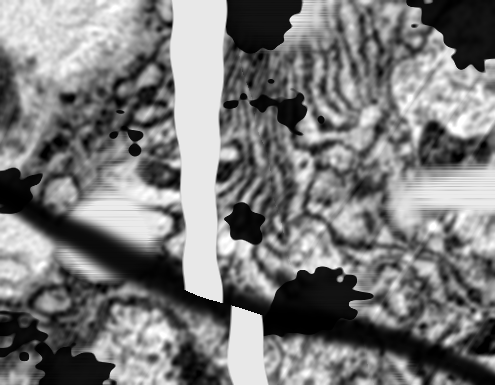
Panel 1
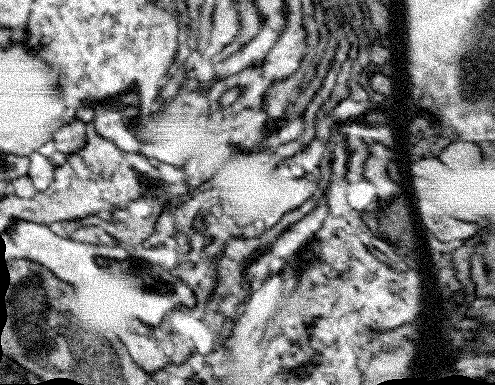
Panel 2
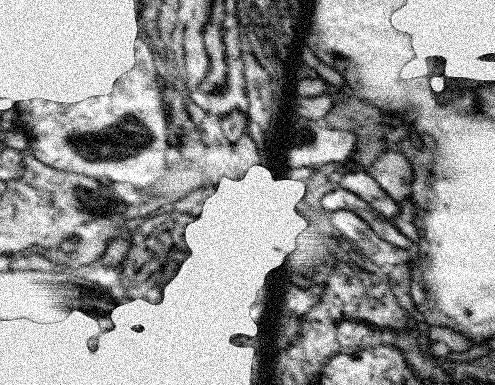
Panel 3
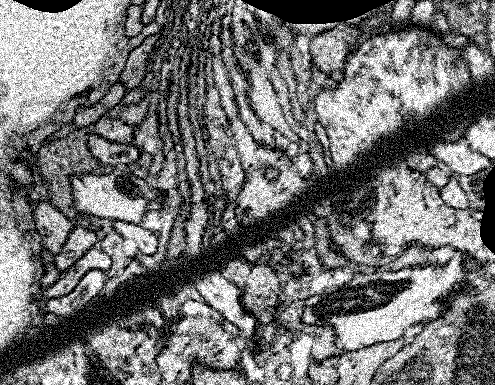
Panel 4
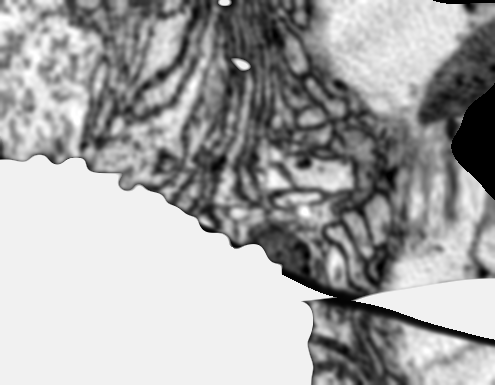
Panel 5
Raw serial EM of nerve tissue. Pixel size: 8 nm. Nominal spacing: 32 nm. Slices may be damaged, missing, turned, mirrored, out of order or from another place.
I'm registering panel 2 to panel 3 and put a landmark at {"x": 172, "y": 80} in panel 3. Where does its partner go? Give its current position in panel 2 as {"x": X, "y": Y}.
{"x": 188, "y": 55}

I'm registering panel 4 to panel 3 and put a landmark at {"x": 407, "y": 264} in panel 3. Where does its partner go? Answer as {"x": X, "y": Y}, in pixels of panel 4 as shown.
{"x": 49, "y": 310}

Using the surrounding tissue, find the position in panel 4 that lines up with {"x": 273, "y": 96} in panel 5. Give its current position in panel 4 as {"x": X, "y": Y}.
{"x": 153, "y": 118}

